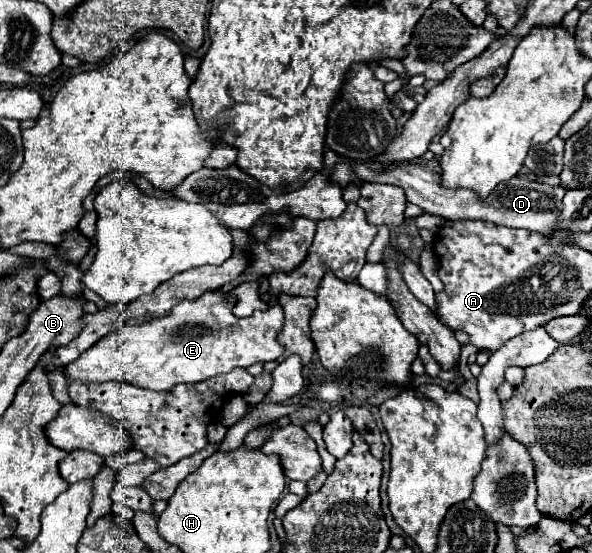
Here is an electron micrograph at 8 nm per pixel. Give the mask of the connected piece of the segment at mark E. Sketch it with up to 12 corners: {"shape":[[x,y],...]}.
{"shape":[[222,291],[126,327],[68,383],[152,391],[276,361],[279,301],[232,315]]}

